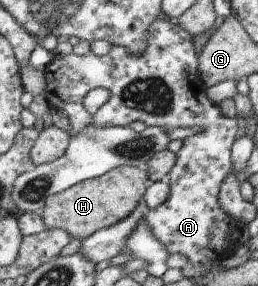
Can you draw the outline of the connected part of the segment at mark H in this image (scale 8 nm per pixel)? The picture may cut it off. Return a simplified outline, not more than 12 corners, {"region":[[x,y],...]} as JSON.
{"region":[[116,167],[49,196],[48,229],[83,241],[129,217],[148,170]]}

